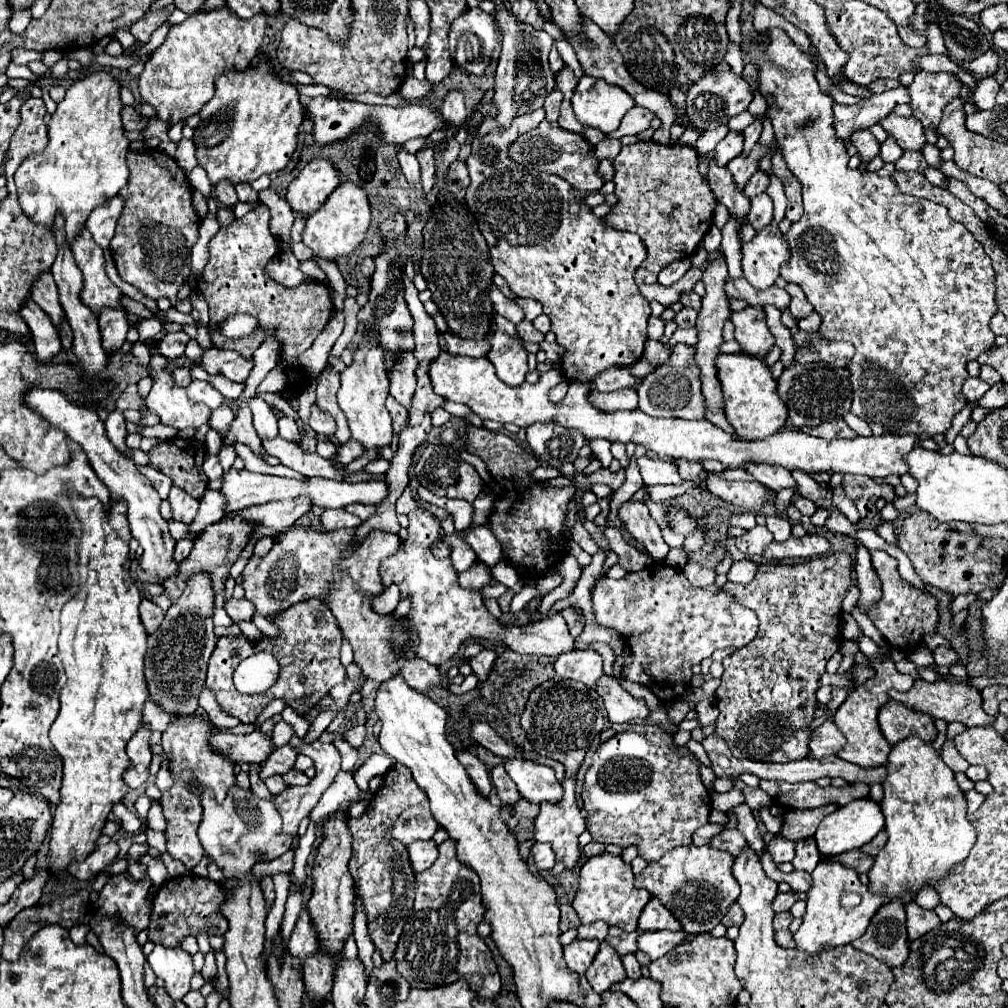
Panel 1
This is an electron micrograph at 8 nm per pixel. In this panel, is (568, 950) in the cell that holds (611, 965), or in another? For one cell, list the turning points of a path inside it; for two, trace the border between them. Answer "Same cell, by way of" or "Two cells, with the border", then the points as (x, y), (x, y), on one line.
Two cells, with the border (586, 974), (587, 969), (589, 969), (591, 963), (593, 962), (593, 959), (595, 958), (595, 955), (597, 955), (597, 953), (599, 952), (600, 942)

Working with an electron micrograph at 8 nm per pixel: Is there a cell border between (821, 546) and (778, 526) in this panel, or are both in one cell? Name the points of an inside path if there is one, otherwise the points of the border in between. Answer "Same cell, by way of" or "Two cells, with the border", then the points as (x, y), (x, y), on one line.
Two cells, with the border (774, 540), (777, 541), (777, 543), (782, 543), (783, 541), (787, 541), (787, 539), (789, 539), (789, 537), (792, 536)

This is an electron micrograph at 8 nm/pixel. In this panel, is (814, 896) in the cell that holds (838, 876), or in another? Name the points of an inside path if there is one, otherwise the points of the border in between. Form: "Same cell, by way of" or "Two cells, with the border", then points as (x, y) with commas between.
Same cell, by way of (828, 888)

